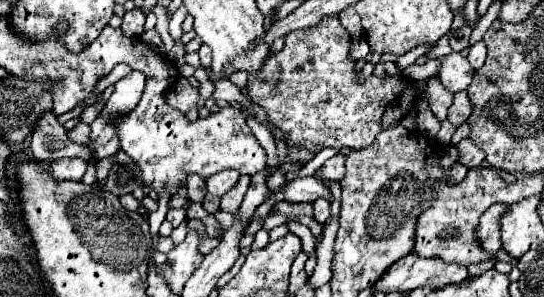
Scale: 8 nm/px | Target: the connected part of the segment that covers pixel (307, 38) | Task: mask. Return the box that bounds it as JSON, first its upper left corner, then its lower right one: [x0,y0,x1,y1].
[248,16,452,154]

